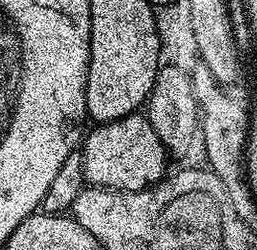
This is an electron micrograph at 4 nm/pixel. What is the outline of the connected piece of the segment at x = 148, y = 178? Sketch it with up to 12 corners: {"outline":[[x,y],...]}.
{"outline":[[141,112],[103,121],[80,145],[99,189],[140,191],[168,154]]}

